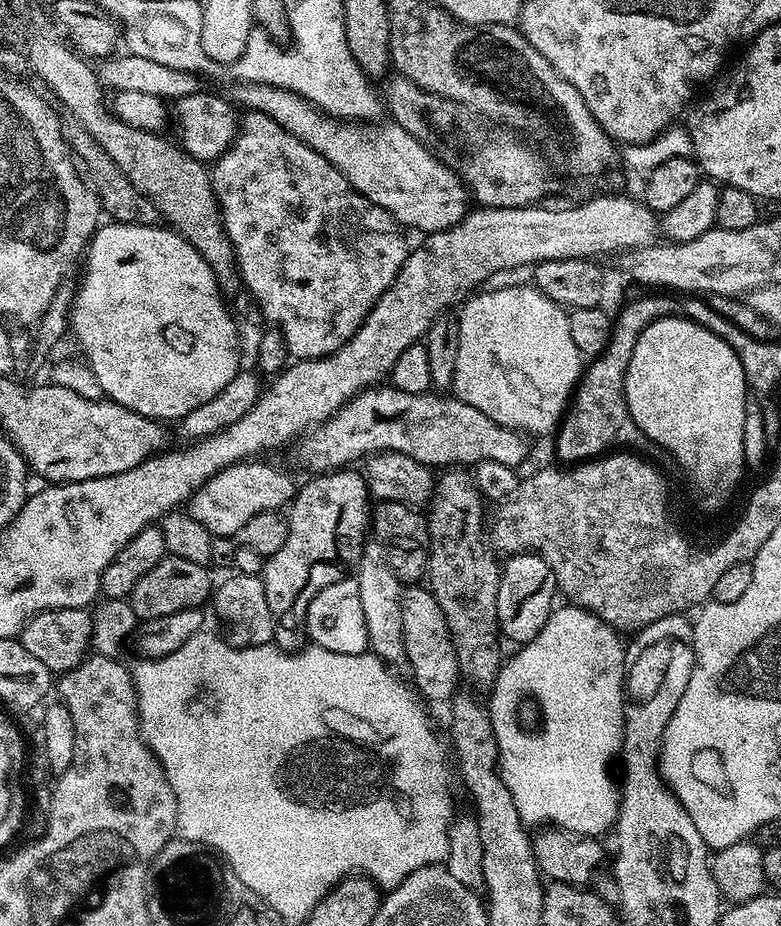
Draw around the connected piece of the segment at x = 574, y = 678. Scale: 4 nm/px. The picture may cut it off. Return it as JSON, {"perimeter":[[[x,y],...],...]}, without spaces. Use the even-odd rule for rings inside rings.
{"perimeter":[[[564,606],[568,608],[560,608],[557,607],[555,611],[549,615],[548,621],[546,622],[546,626],[542,626],[542,630],[538,634],[538,638],[534,638],[530,643],[525,644],[523,646],[517,647],[515,649],[516,656],[512,656],[503,661],[500,666],[500,673],[498,674],[498,678],[496,679],[496,683],[492,685],[490,689],[490,695],[492,695],[492,700],[489,699],[487,701],[488,713],[492,716],[492,725],[494,726],[494,730],[496,731],[496,745],[498,746],[498,750],[500,751],[500,759],[498,761],[500,766],[500,776],[506,782],[506,786],[510,790],[510,794],[514,798],[514,806],[518,806],[518,814],[520,815],[521,820],[524,821],[525,825],[533,826],[532,824],[540,824],[536,826],[555,826],[557,828],[563,828],[565,832],[571,832],[580,838],[600,838],[603,837],[603,832],[613,827],[616,822],[616,815],[618,814],[618,810],[620,809],[620,790],[618,787],[617,777],[614,775],[612,777],[612,760],[614,761],[619,757],[620,754],[620,741],[622,739],[622,721],[624,719],[624,702],[625,702],[625,686],[624,686],[624,651],[625,651],[625,641],[622,639],[621,633],[617,631],[617,629],[610,627],[606,622],[602,622],[598,617],[595,616],[592,612],[589,612],[586,608],[578,608],[575,606]],[[523,696],[533,696],[536,701],[534,701],[535,707],[538,709],[538,729],[540,728],[540,732],[532,732],[536,730],[529,730],[522,723],[518,713],[522,707],[522,701],[520,699]]]}

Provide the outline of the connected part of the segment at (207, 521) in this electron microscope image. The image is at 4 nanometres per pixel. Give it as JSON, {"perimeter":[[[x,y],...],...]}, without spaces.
{"perimeter":[[[249,458],[223,468],[218,474],[206,481],[193,492],[186,504],[186,511],[193,516],[213,536],[235,537],[254,518],[254,514],[262,514],[280,510],[296,495],[298,488],[280,468],[272,464],[263,464],[263,459]]]}

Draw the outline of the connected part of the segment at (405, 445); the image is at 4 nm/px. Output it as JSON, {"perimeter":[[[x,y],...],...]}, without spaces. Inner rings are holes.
{"perimeter":[[[377,386],[375,388],[366,388],[352,400],[347,400],[334,415],[330,418],[326,418],[322,423],[309,428],[307,432],[303,433],[303,435],[295,441],[294,446],[296,446],[297,458],[300,459],[306,467],[313,468],[311,471],[316,474],[323,474],[325,472],[343,469],[345,466],[355,465],[352,464],[355,460],[357,460],[357,462],[363,461],[365,458],[371,456],[373,452],[397,452],[398,454],[406,454],[410,458],[414,458],[414,462],[422,462],[429,466],[437,466],[436,464],[444,464],[440,466],[468,466],[464,464],[475,466],[484,460],[493,460],[494,462],[502,462],[502,466],[510,466],[511,468],[519,469],[521,467],[520,463],[528,456],[528,440],[522,433],[515,432],[512,428],[515,427],[509,426],[507,423],[499,420],[486,418],[486,414],[482,414],[482,410],[478,410],[466,402],[457,400],[455,395],[452,394],[433,394],[431,391],[419,392],[418,394],[406,394],[406,390],[398,390],[391,386]]]}

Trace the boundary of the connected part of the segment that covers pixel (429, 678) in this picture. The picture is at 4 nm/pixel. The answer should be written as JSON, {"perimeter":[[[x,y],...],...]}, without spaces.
{"perimeter":[[[408,586],[400,597],[402,606],[402,634],[406,646],[407,667],[412,668],[412,680],[415,691],[425,701],[451,701],[461,683],[460,667],[454,650],[454,642],[450,630],[446,626],[446,618],[442,614],[442,606],[434,598],[434,594],[424,586]]]}

